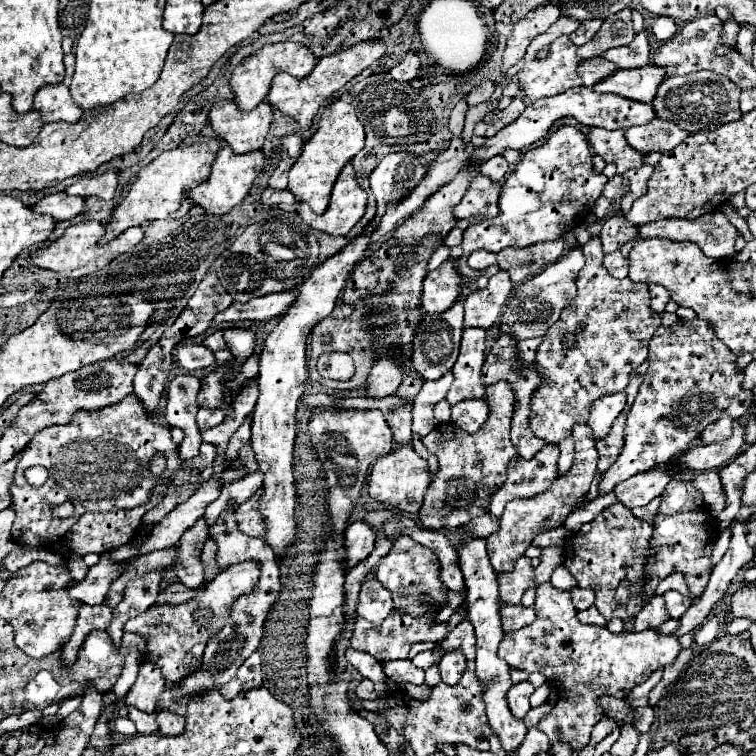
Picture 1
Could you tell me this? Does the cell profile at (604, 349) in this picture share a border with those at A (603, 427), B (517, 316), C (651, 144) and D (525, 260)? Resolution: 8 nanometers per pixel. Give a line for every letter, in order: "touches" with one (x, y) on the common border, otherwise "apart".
A: touches (599, 398)
B: touches (575, 291)
C: apart
D: apart

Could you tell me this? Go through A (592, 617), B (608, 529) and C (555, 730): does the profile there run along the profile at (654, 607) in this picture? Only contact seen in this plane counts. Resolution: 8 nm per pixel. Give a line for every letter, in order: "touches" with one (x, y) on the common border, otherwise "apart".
A: apart
B: touches (641, 608)
C: touches (644, 629)

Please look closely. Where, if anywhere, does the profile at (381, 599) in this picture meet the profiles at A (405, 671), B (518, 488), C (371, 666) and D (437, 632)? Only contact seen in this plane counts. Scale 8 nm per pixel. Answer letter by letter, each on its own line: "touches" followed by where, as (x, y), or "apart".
A: apart
B: apart
C: apart
D: touches (371, 622)

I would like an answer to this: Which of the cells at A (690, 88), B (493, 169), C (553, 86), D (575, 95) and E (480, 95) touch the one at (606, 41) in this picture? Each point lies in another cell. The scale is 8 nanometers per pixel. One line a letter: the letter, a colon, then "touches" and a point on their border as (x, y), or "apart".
A: apart
B: apart
C: touches (576, 53)
D: apart
E: apart

